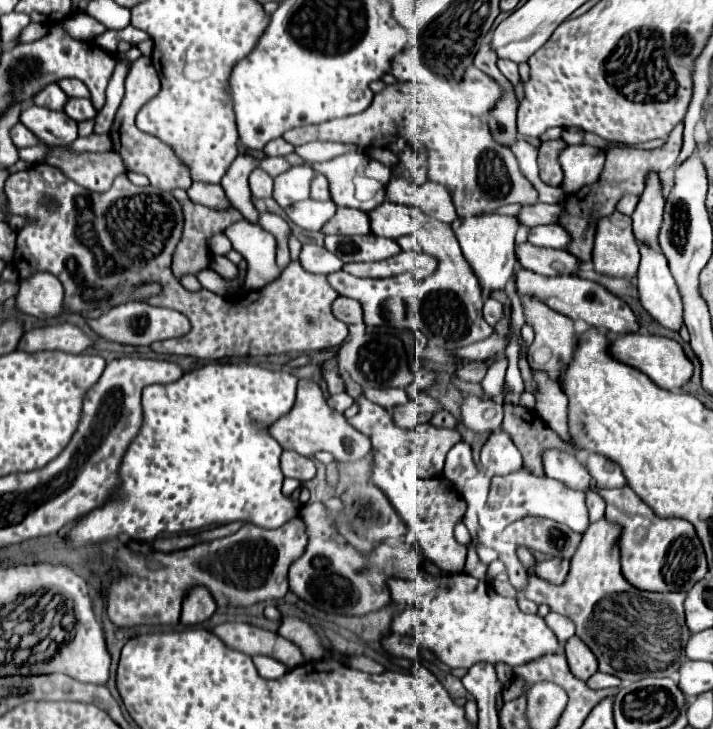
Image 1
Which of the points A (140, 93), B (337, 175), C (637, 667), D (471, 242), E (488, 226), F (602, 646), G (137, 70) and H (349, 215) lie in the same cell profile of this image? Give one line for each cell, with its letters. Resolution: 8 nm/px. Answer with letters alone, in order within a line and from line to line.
A G
B
C F
D E
H

